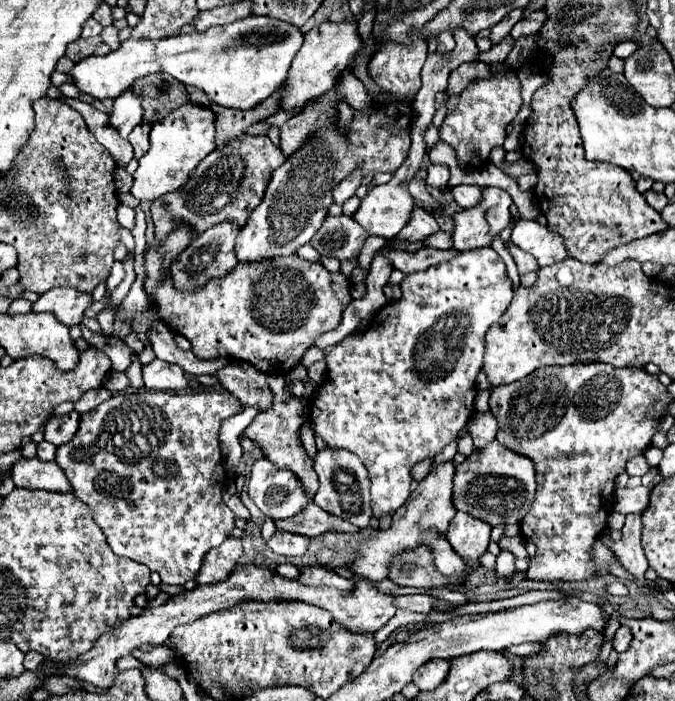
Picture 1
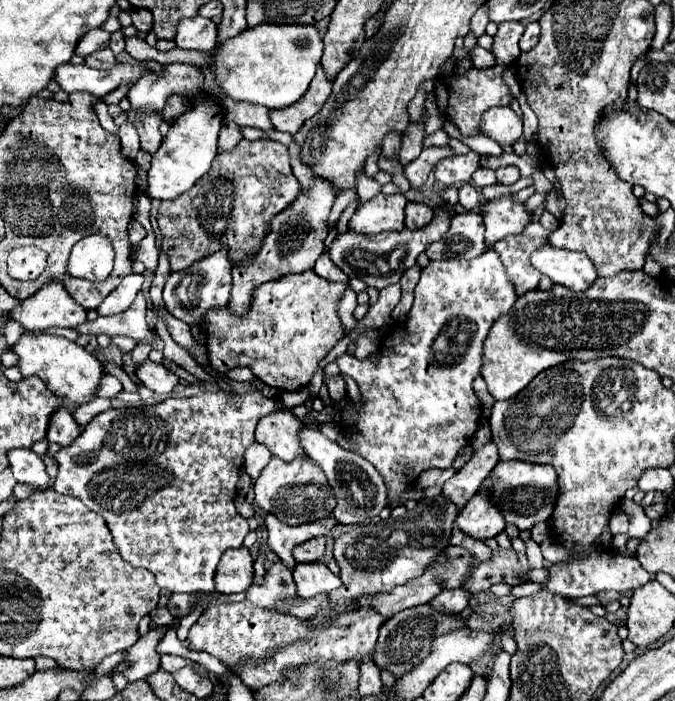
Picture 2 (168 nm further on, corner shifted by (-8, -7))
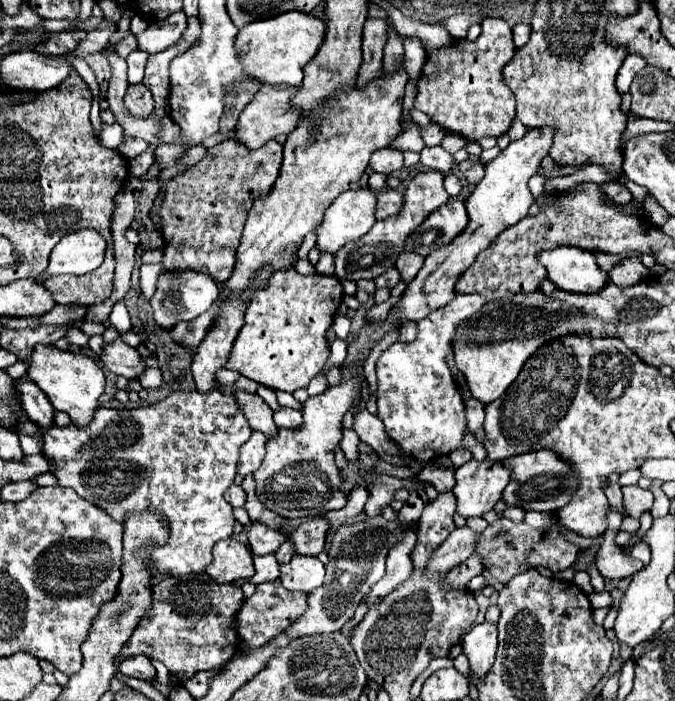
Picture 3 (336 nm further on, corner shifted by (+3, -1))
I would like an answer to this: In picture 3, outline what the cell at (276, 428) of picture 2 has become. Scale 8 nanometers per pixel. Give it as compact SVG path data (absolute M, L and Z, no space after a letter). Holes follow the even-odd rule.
M235 390L235 398L237 398L237 406L241 406L253 430L263 432L265 436L277 434L277 426L273 422L273 410L265 404L261 396L245 392L245 390Z

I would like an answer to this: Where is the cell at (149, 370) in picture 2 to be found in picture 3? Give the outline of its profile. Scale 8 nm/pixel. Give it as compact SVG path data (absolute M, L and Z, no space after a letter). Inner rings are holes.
M115 338L111 344L105 344L103 354L99 356L99 360L113 374L125 376L129 380L139 378L147 370L147 366L145 366L143 358L139 356L139 352L131 346L127 346L121 338Z

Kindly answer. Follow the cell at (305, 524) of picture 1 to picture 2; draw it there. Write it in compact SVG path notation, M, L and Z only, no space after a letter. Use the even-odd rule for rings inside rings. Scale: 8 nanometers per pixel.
M266 514L264 522L266 522L266 530L268 530L268 546L280 556L280 560L292 571L296 566L292 557L292 548L306 542L306 540L326 536L338 524L334 516L326 516L326 518L316 520L316 522L308 522L308 524L300 524L300 526L288 526L270 514Z

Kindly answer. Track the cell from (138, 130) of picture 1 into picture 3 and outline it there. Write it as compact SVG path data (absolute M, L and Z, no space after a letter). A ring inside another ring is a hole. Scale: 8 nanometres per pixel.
M145 84L129 86L125 92L125 106L131 116L147 118L153 112L153 98L149 88Z

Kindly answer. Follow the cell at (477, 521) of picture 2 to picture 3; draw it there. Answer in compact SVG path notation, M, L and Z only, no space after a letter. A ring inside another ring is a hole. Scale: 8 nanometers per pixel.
M471 458L455 470L455 488L457 512L463 518L481 516L483 512L493 510L501 500L505 486L509 484L511 470L499 460L475 460Z

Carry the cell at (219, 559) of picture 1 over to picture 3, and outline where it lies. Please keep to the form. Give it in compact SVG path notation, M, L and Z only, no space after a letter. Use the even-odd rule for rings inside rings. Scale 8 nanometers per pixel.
M225 538L213 546L213 562L205 572L209 572L209 576L221 584L249 580L255 574L253 556L245 544L237 542L235 538Z

